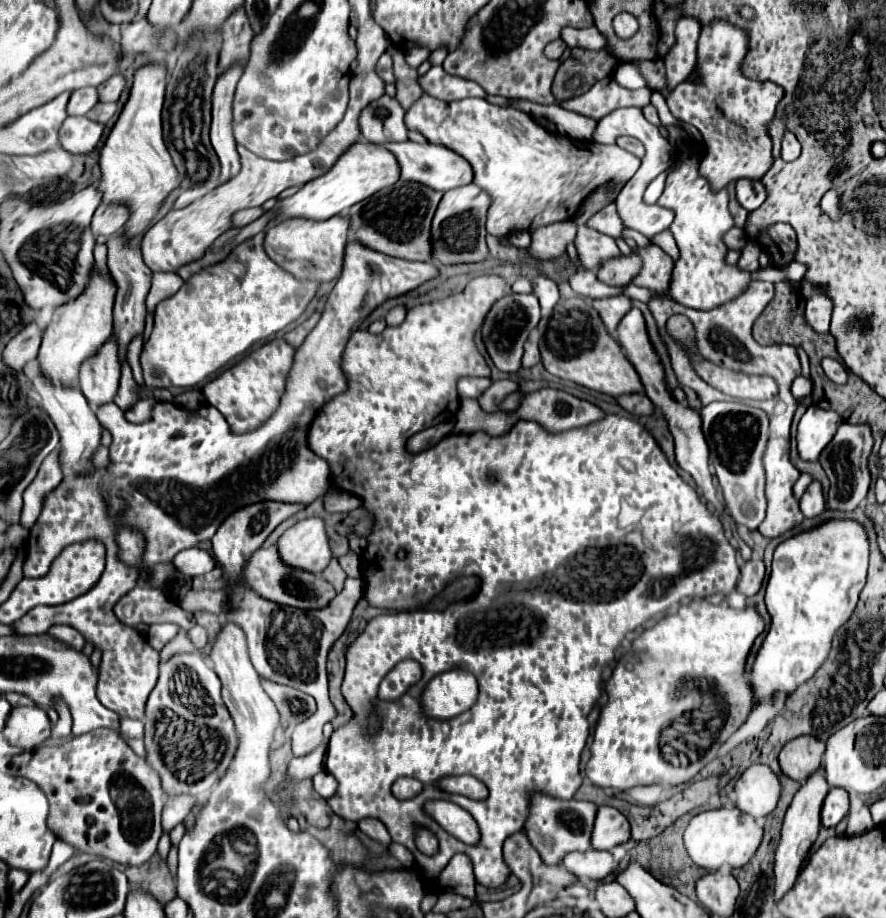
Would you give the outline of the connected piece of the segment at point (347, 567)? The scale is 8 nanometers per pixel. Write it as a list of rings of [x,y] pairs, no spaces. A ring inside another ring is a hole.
[[[350,550],[349,554],[347,554],[346,556],[339,557],[338,561],[348,577],[362,577],[361,558],[353,551]]]

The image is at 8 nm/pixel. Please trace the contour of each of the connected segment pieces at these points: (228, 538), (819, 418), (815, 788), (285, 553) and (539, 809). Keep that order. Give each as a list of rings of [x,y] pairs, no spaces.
[[[256,502],[252,506],[244,506],[244,510],[236,510],[236,514],[230,514],[222,524],[216,536],[212,538],[212,548],[216,554],[218,564],[224,568],[224,576],[228,578],[228,584],[236,584],[242,580],[242,568],[250,554],[262,546],[262,542],[272,534],[272,530],[284,522],[286,518],[294,516],[296,512],[304,510],[304,506],[296,504],[284,504],[284,502]]]
[[[810,406],[804,412],[796,434],[800,458],[808,462],[818,460],[820,452],[830,442],[830,438],[834,438],[840,424],[842,424],[842,418],[838,412]]]
[[[822,766],[816,770],[816,774],[812,778],[808,778],[800,790],[796,792],[786,818],[784,818],[784,826],[782,826],[782,838],[780,844],[776,848],[776,900],[780,900],[796,882],[796,874],[800,872],[800,864],[804,862],[810,846],[814,844],[818,830],[820,830],[820,810],[822,810],[822,802],[826,798],[826,794],[830,792],[830,786],[824,778],[824,770]]]
[[[320,518],[296,522],[280,536],[276,548],[286,566],[290,564],[292,568],[308,570],[312,574],[320,574],[332,558],[326,528]]]
[[[538,796],[532,802],[530,816],[526,820],[526,830],[532,846],[540,852],[540,858],[548,866],[560,866],[564,854],[580,850],[586,852],[592,848],[592,826],[596,818],[598,806],[594,802],[578,802],[578,800],[556,800],[556,798],[544,798]]]

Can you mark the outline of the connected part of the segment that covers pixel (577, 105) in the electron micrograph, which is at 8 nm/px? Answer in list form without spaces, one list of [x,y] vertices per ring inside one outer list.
[[[612,76],[596,82],[584,96],[576,96],[572,100],[560,102],[564,110],[572,110],[584,116],[592,116],[596,120],[604,118],[604,114],[610,114],[616,108],[622,106],[638,106],[644,108],[650,104],[650,90],[626,90],[622,86],[616,86],[616,80]]]

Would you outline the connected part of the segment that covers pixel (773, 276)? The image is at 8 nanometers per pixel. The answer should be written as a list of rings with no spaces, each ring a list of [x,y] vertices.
[[[696,148],[684,150],[680,154],[680,166],[668,174],[664,192],[658,200],[660,206],[676,212],[670,230],[678,242],[680,258],[674,266],[670,296],[688,308],[712,310],[714,306],[730,302],[736,294],[742,294],[748,288],[748,284],[754,280],[780,282],[792,278],[800,282],[808,270],[808,266],[800,262],[792,262],[786,270],[780,270],[776,266],[766,266],[758,268],[756,272],[748,272],[738,266],[726,264],[728,248],[724,244],[724,234],[734,226],[734,220],[728,212],[728,192],[724,188],[718,194],[716,192],[712,194],[710,184],[698,174],[698,162],[700,162],[700,152]]]

